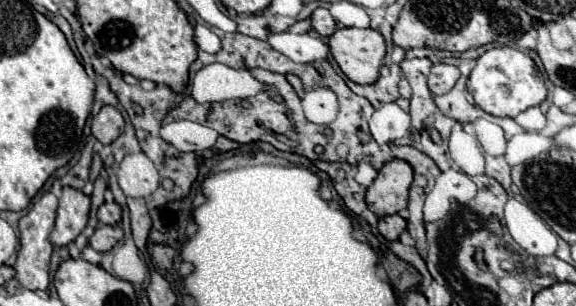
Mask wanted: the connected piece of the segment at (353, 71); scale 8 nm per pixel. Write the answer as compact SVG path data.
M341 27L329 37L331 55L341 71L359 85L371 85L379 79L385 57L385 39L375 29Z

